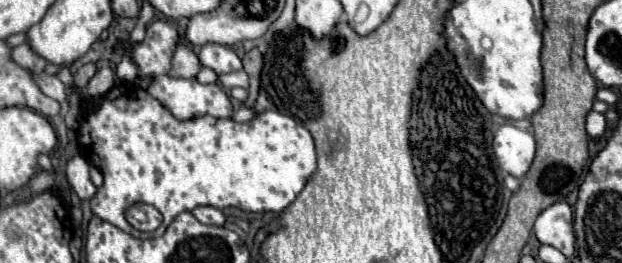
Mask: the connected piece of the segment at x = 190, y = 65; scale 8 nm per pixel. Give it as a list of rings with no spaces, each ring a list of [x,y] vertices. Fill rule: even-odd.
[[[180,45],[174,53],[174,67],[172,67],[172,75],[176,77],[196,77],[200,71],[200,61],[198,55],[192,51],[192,47],[188,45]]]

